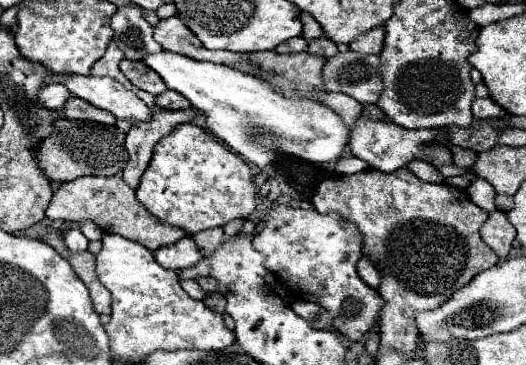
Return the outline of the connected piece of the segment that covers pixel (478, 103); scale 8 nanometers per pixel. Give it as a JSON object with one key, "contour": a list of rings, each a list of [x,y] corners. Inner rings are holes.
{"contour":[[[476,98],[472,102],[472,114],[479,116],[479,118],[503,118],[507,115],[509,116],[491,98]]]}

